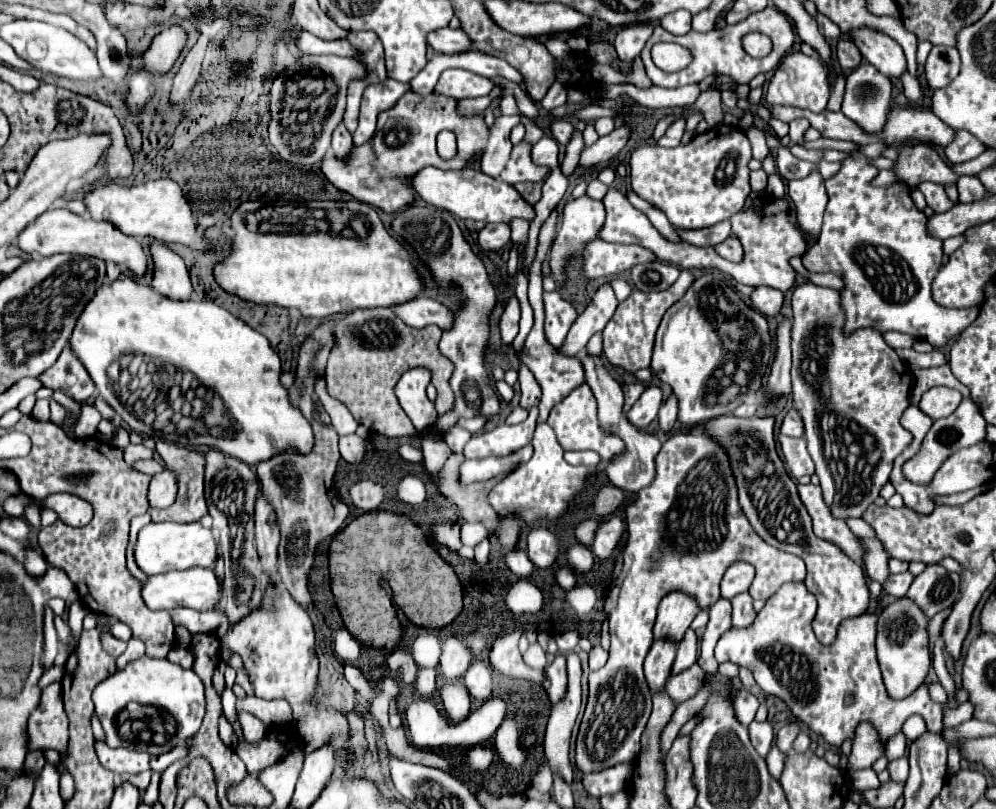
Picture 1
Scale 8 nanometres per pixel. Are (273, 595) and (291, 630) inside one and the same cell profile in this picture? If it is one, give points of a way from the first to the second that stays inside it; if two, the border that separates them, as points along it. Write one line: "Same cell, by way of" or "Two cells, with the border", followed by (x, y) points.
Same cell, by way of (282, 613)

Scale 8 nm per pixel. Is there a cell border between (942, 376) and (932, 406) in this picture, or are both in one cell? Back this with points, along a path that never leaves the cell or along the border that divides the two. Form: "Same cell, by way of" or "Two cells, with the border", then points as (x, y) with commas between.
Two cells, with the border (917, 405), (920, 403), (922, 395), (928, 389), (932, 389), (932, 387), (957, 389), (962, 393), (963, 398)

